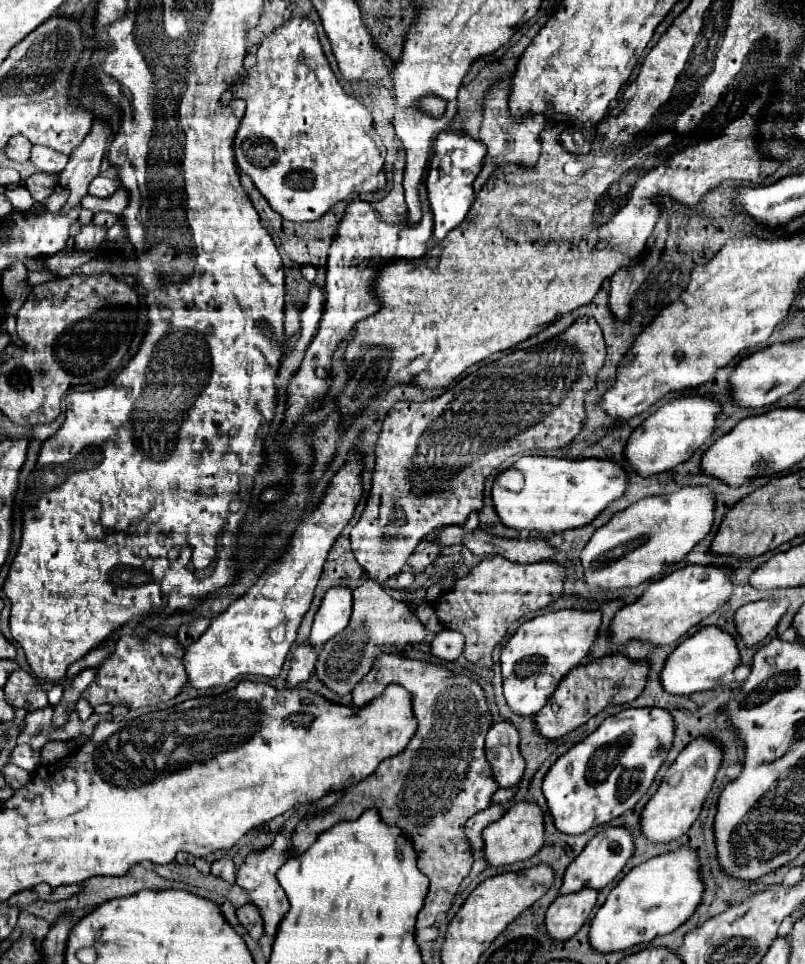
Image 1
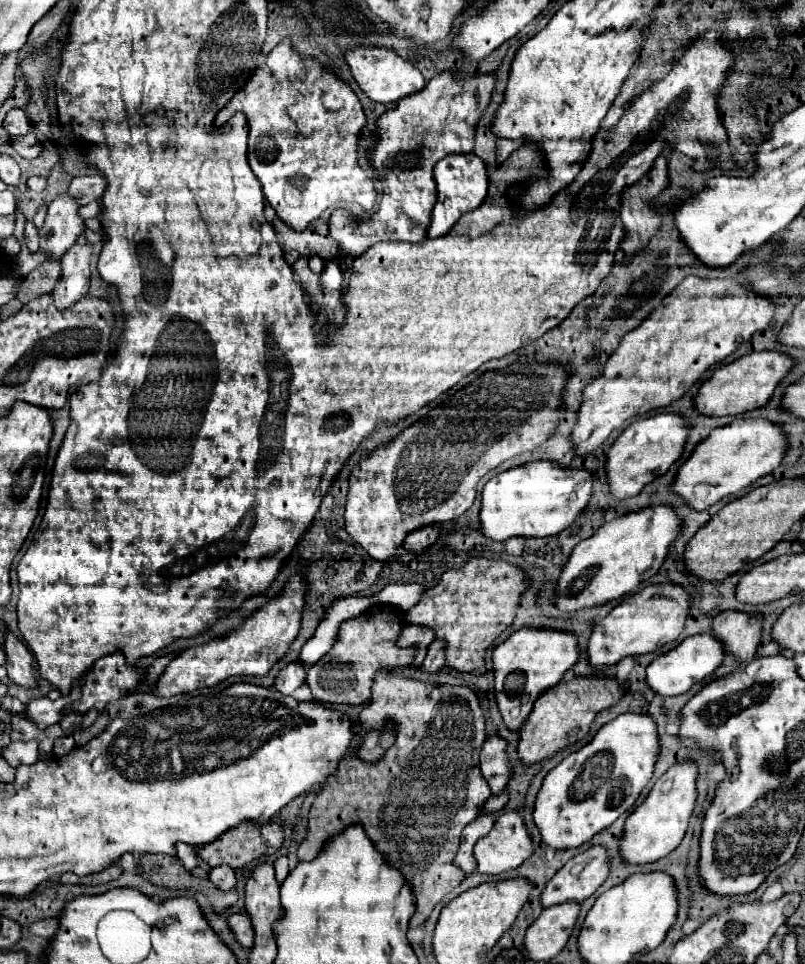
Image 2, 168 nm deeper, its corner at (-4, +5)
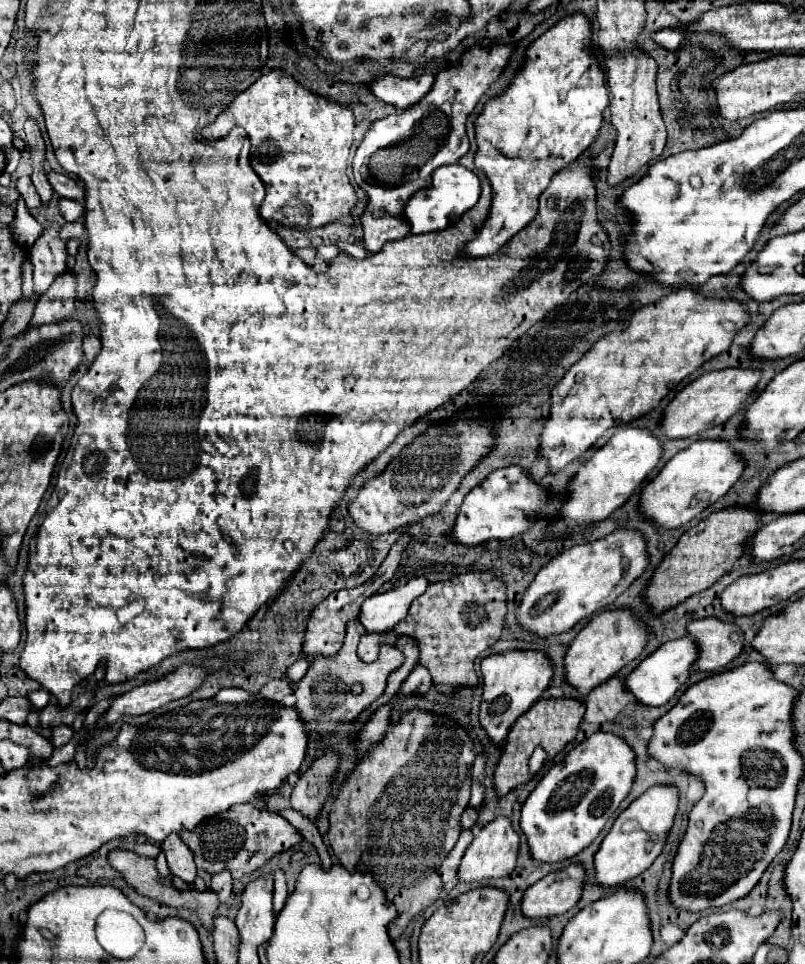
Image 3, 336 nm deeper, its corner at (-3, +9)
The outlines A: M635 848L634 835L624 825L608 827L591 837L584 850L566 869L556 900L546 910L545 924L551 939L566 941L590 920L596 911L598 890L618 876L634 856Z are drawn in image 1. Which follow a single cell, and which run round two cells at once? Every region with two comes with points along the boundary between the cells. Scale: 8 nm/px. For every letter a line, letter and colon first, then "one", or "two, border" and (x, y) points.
A: two, border (597, 890), (585, 886), (574, 892), (558, 893)

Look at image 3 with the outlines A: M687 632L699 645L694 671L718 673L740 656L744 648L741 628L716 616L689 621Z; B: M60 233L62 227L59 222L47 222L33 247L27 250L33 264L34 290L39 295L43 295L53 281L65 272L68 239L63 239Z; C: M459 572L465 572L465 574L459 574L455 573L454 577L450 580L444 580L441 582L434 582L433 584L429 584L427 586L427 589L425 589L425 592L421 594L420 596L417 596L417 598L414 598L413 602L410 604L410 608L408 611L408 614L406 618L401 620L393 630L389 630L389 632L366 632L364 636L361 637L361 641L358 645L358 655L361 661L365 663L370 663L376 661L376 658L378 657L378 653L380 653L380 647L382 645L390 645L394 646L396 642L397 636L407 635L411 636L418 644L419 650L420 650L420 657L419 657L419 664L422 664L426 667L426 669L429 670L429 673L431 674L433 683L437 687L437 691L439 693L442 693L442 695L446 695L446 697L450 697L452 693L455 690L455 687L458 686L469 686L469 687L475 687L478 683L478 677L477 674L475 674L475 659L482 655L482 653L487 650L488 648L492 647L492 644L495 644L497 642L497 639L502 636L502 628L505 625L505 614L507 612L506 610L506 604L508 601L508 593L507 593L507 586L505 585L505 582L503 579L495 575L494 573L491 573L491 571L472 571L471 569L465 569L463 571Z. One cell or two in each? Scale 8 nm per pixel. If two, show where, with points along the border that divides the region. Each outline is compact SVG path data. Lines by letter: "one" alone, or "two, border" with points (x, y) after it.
A: one
B: one
C: one

